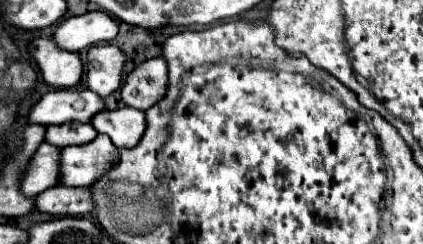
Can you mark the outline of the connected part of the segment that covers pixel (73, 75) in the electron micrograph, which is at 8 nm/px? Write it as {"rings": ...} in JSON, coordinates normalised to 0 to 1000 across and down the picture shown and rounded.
{"rings":[[[80,160],[76,234],[95,266],[99,324],[123,357],[175,357],[199,299],[184,217],[147,201],[128,160]]]}

